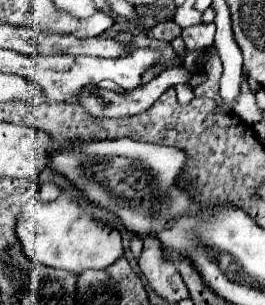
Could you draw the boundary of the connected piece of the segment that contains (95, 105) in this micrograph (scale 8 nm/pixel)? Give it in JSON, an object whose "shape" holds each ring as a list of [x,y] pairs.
{"shape":[[[184,66],[168,68],[160,76],[156,76],[152,82],[134,88],[124,94],[116,94],[110,90],[102,90],[96,86],[86,86],[84,94],[80,96],[80,104],[96,118],[126,118],[136,116],[144,110],[148,110],[172,84],[190,82],[192,74]]]}

